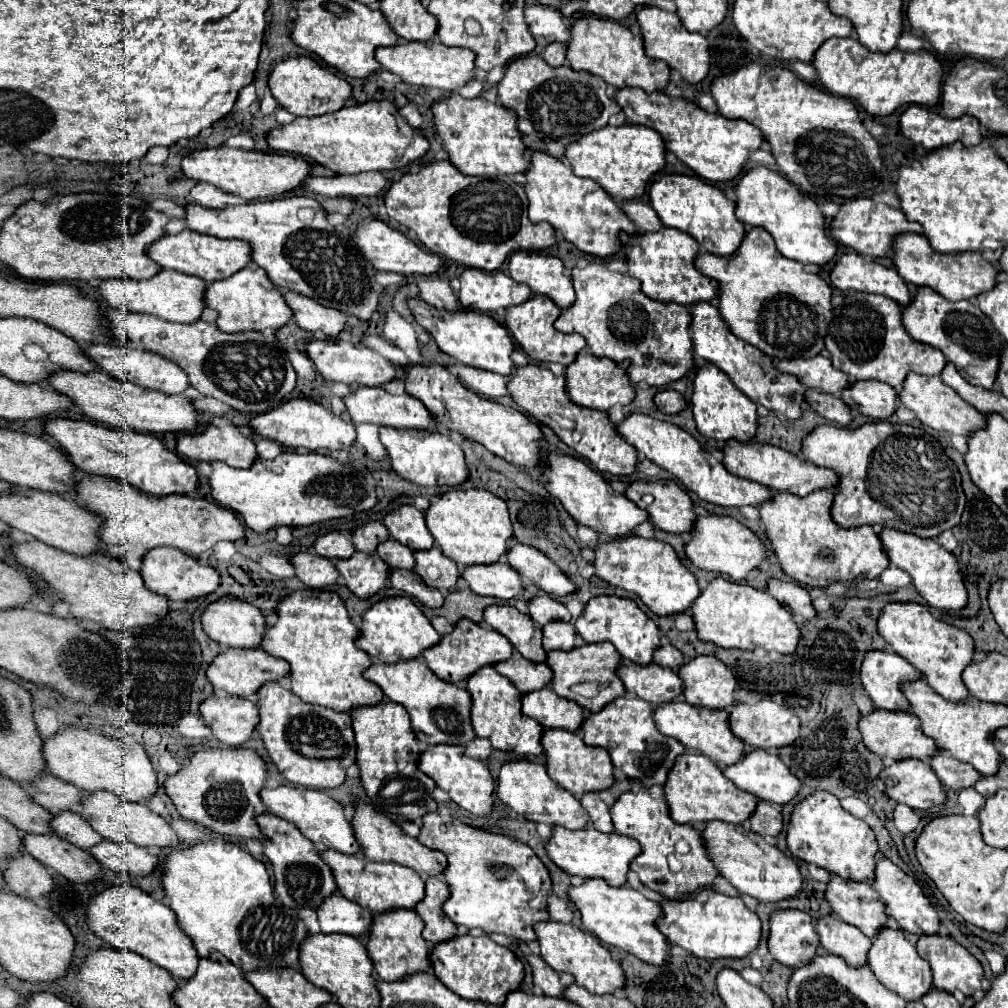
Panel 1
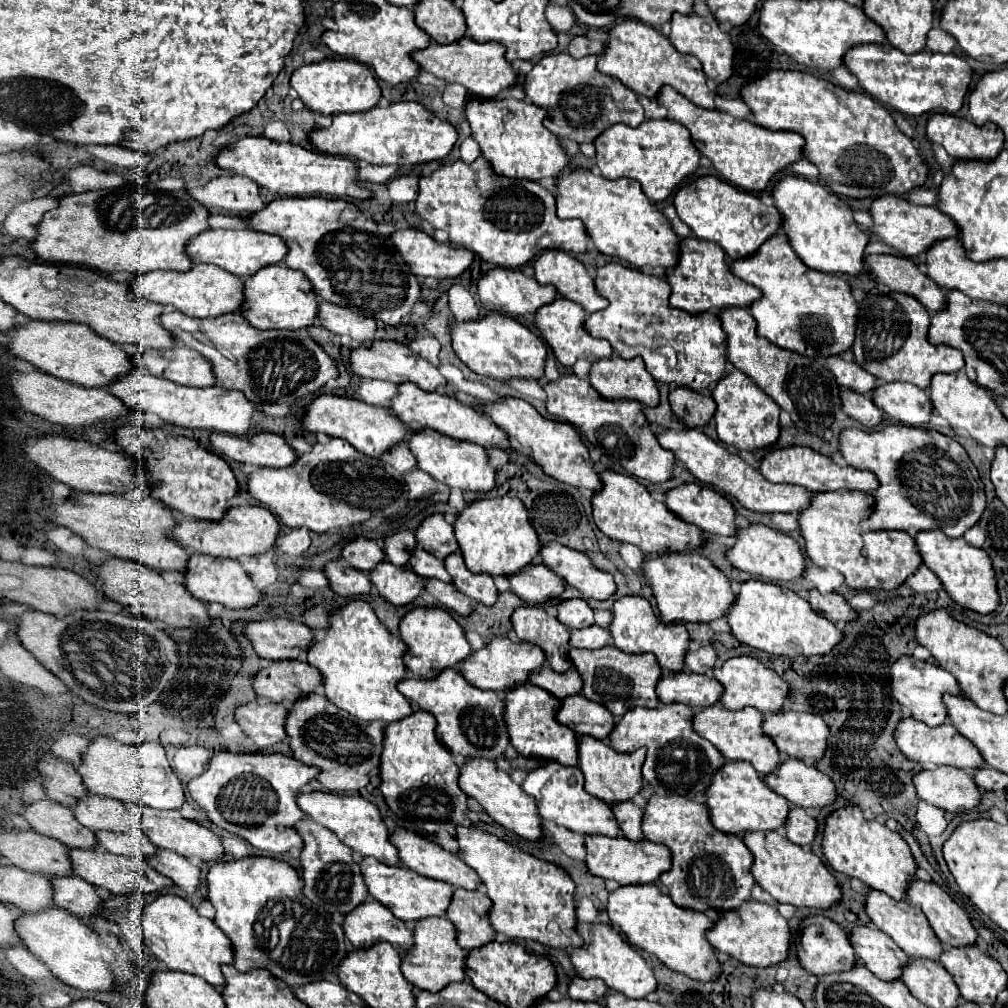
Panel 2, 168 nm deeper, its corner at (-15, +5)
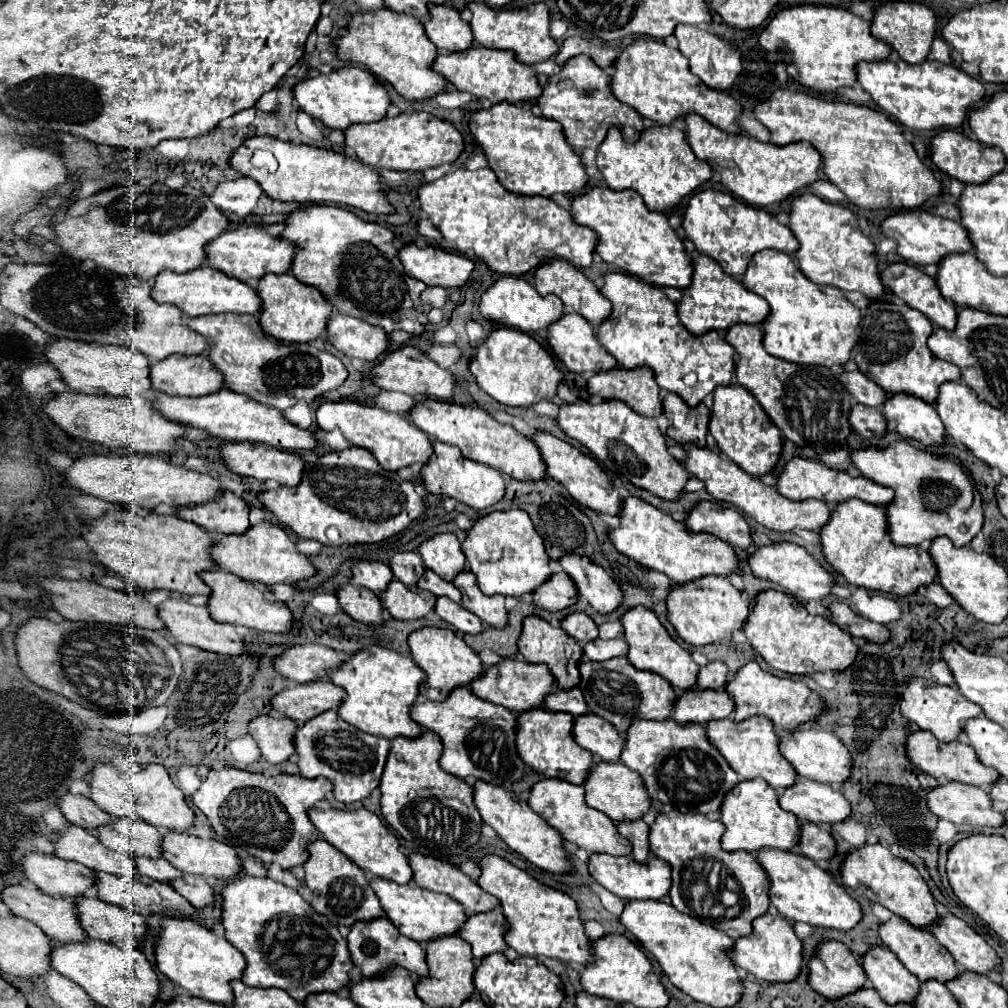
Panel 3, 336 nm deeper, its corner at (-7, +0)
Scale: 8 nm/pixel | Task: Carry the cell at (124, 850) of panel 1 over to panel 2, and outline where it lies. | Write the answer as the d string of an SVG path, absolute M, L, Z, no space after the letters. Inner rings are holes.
M157 849L155 855L151 855L149 865L159 873L163 873L165 877L173 879L173 883L177 883L187 893L193 893L199 887L199 873L201 873L199 867L189 863L189 859L179 853Z

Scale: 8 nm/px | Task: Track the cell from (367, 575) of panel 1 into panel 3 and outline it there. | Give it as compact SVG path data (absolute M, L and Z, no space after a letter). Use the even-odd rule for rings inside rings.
M393 580L389 588L379 594L383 606L395 616L397 620L421 620L431 610L435 610L435 596L431 592L419 592L411 590L399 580Z

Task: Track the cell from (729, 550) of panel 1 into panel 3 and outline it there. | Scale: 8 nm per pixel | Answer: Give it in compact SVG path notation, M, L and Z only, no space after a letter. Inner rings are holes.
M781 542L781 544L773 544L773 546L759 548L747 560L747 564L749 564L749 568L753 570L753 574L757 578L769 580L769 582L775 582L775 584L783 586L785 592L789 592L791 596L797 596L801 602L827 598L831 594L833 584L835 584L833 574L827 572L805 548L795 546L795 544L789 544L789 542Z

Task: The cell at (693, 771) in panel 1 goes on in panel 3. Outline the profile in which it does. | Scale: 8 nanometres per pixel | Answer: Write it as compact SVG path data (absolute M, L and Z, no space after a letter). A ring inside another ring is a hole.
M755 778L749 782L739 782L727 796L721 808L721 822L727 832L721 840L727 852L759 852L761 848L793 850L799 842L799 820L779 806L779 794L763 780Z

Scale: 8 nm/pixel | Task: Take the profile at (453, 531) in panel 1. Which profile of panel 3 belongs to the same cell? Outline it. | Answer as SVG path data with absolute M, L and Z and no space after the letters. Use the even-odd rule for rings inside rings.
M523 510L493 512L479 518L467 532L463 542L463 552L467 556L469 570L477 576L479 588L487 596L503 594L521 598L523 594L535 592L535 588L553 576L549 568L549 556L543 538L537 534L531 518Z

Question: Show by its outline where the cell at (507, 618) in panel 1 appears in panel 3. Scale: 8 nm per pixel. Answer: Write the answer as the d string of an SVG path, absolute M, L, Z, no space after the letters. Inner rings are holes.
M527 616L523 622L523 632L519 638L519 652L531 664L547 664L551 674L557 680L557 688L571 690L579 684L579 660L583 656L583 648L561 628L553 628L539 616Z

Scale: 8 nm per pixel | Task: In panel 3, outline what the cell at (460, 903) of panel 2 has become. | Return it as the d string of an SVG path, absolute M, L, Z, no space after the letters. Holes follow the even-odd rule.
M495 908L493 912L469 916L465 926L459 930L459 936L471 944L475 962L479 962L481 958L493 952L507 950L507 942L505 942L507 928L509 926L501 908Z

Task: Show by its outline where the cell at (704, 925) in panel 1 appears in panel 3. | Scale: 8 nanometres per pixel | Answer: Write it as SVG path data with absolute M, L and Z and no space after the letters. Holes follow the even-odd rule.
M763 914L753 922L753 934L745 938L735 940L735 950L731 952L735 964L739 968L745 968L755 978L765 982L793 982L801 974L801 962L803 962L803 942L797 938L793 924L771 914Z

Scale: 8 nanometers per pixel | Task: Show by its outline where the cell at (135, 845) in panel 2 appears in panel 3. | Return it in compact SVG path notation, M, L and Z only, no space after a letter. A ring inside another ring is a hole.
M135 858L137 866L139 866L139 872L151 880L157 880L157 882L165 882L165 884L171 884L173 880L177 880L181 876L181 872L177 868L173 868L165 858L159 858L159 860L149 860L149 858Z

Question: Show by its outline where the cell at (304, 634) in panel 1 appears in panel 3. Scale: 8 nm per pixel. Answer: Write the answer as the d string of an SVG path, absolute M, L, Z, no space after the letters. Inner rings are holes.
M371 646L369 650L353 654L343 666L333 670L329 680L345 690L345 700L337 712L347 724L387 740L393 740L395 736L417 738L423 734L423 728L411 718L409 710L417 702L425 672L411 660L409 654L397 654L383 646Z

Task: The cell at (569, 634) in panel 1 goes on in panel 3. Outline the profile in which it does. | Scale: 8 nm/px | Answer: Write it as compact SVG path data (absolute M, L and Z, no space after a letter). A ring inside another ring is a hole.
M623 636L613 638L613 640L601 640L597 638L595 642L589 642L583 646L583 658L589 660L611 660L615 656L627 656L627 640L623 640Z

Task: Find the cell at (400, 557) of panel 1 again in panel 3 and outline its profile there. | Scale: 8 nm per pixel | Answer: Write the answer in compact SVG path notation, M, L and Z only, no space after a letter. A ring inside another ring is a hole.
M431 570L425 572L425 576L419 580L417 586L423 590L429 590L435 596L449 596L453 602L461 602L461 592L451 582L445 582L441 576L437 576Z

